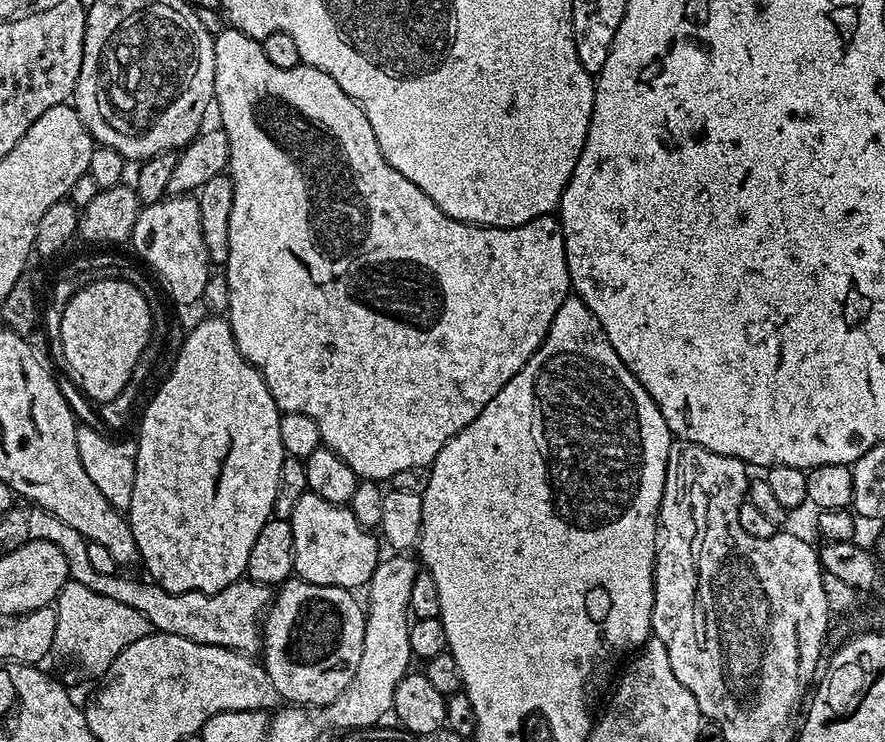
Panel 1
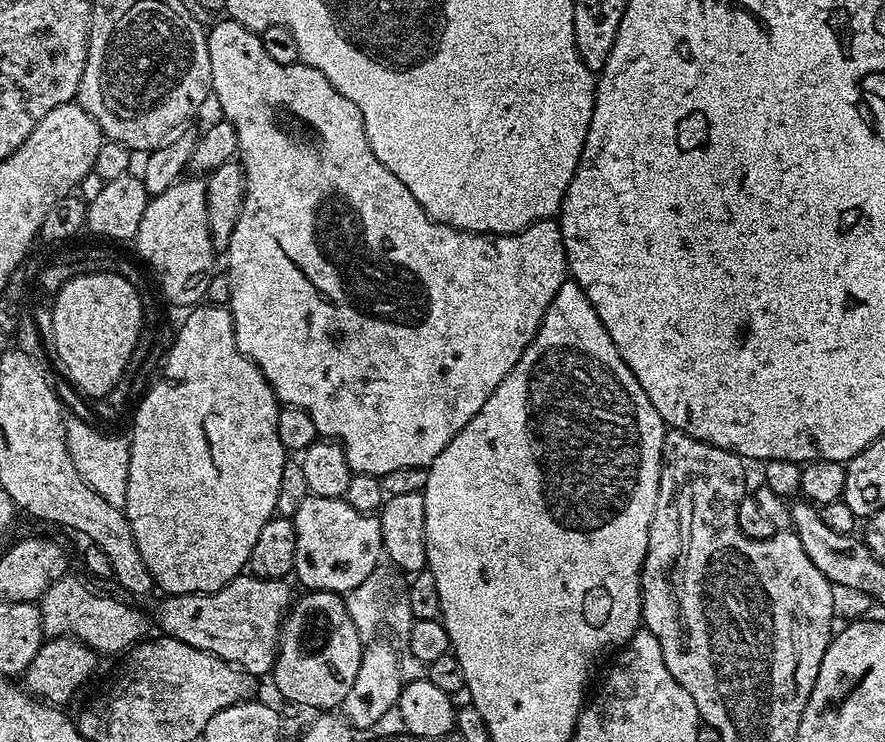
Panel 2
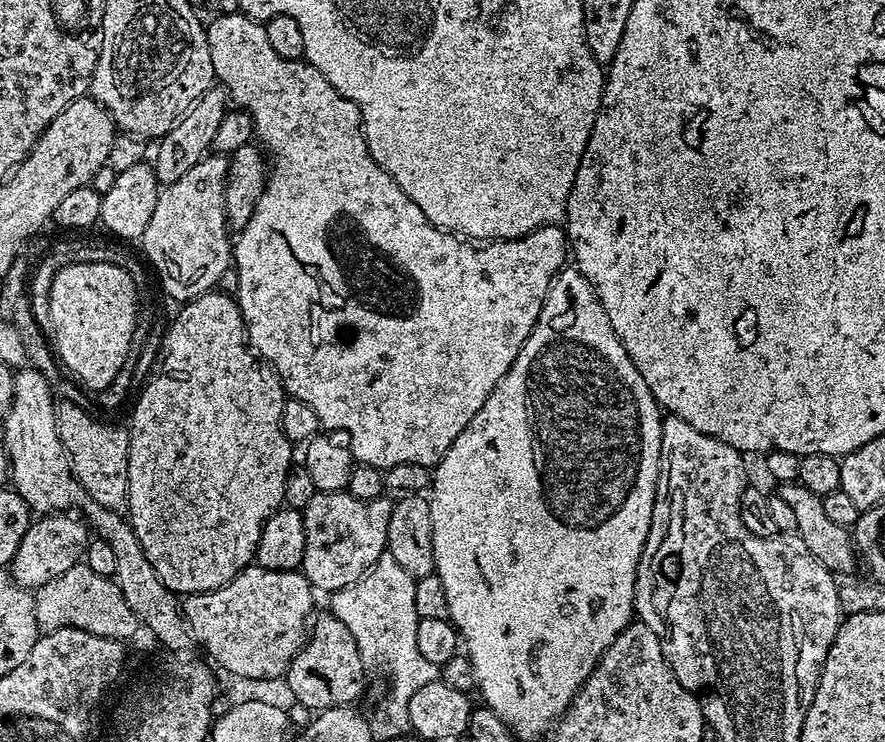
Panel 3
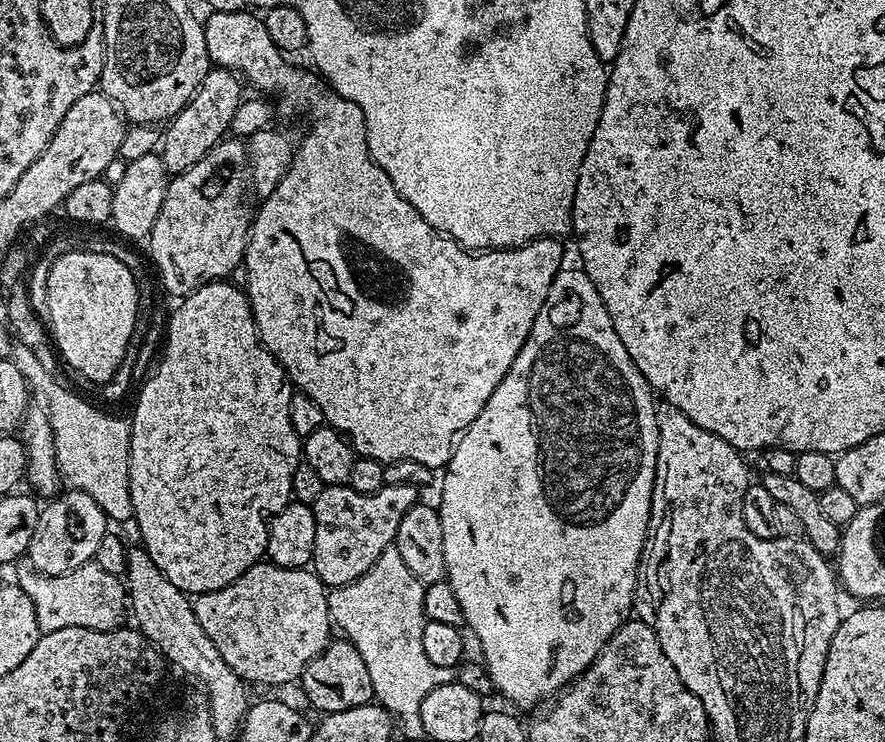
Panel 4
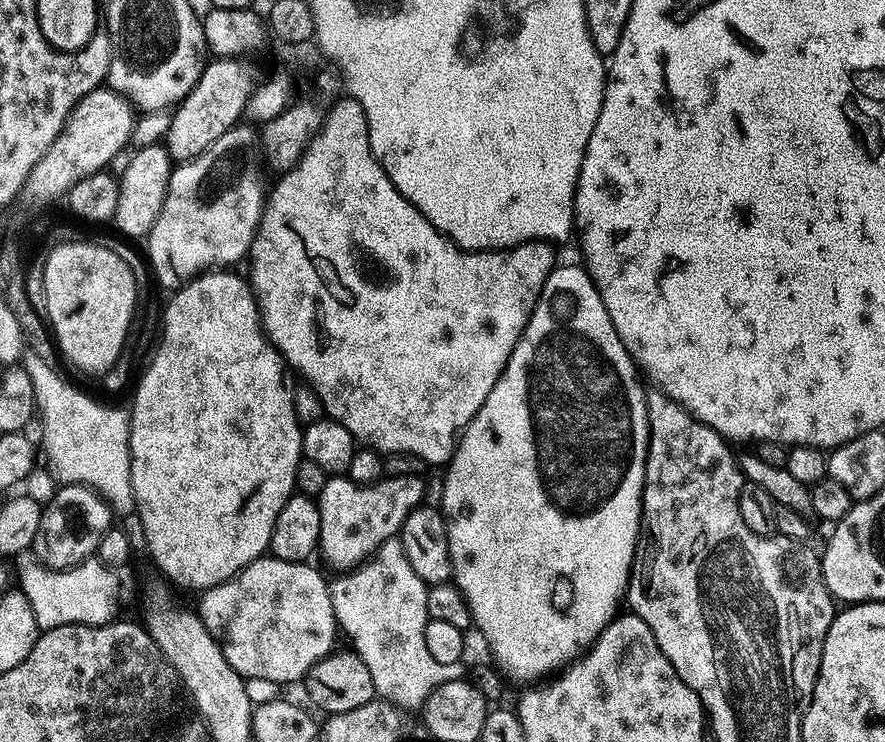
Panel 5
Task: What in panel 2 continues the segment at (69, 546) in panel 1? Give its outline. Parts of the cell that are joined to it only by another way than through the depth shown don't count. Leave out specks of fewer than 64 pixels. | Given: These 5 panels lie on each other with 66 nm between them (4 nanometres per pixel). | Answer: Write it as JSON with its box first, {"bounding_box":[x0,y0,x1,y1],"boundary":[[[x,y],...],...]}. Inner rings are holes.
{"bounding_box":[156,574,294,678],"boundary":[[[241,574],[216,592],[167,595],[164,598],[166,600],[159,604],[156,612],[159,631],[165,636],[186,642],[195,649],[214,653],[215,656],[238,665],[257,678],[263,677],[262,674],[271,673],[275,667],[283,620],[294,600],[294,595],[292,596],[287,584],[285,579],[262,579],[251,574]]]}

